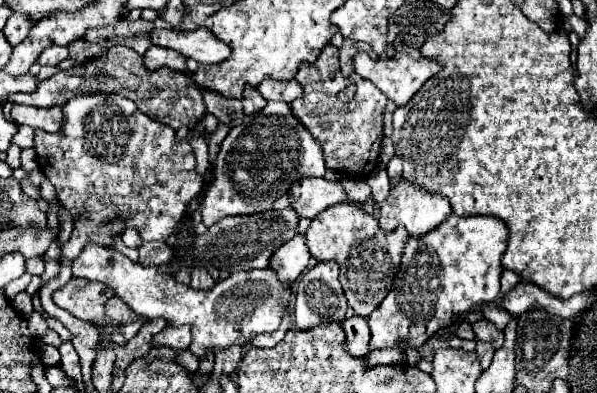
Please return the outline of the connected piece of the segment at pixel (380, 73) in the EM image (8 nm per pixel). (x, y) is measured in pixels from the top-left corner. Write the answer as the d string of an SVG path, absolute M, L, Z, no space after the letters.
M403 48L399 52L395 52L393 58L389 60L371 60L367 52L357 52L355 54L355 72L365 78L371 80L389 100L393 100L397 106L405 106L413 94L437 72L441 70L441 66L429 58L425 58L417 48Z

